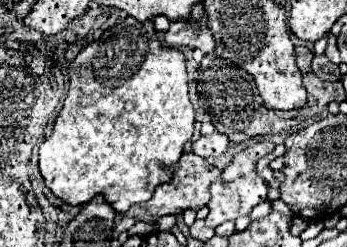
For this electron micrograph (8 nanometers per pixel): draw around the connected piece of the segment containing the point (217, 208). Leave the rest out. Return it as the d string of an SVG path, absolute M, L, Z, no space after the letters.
M262 140L262 142L256 142L256 144L250 144L246 146L240 154L234 156L234 160L224 168L222 176L210 184L210 202L208 202L208 208L210 208L210 214L206 216L206 224L210 228L216 228L218 224L226 222L226 220L236 220L238 216L244 216L244 214L250 214L254 206L258 206L260 202L266 200L266 184L264 180L256 174L256 162L270 154L274 150L274 142L268 142L268 140Z

